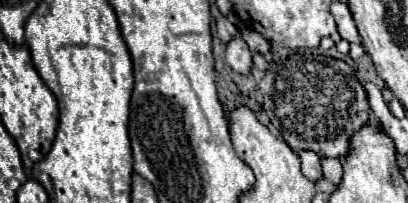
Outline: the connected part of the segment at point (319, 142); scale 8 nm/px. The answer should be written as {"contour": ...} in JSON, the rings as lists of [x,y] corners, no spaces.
{"contour":[[[292,53],[284,61],[276,61],[258,83],[262,93],[262,109],[268,113],[270,123],[282,133],[284,141],[294,149],[310,149],[320,157],[344,157],[348,153],[348,141],[354,131],[370,119],[370,105],[362,83],[354,71],[338,59],[316,53]]]}

